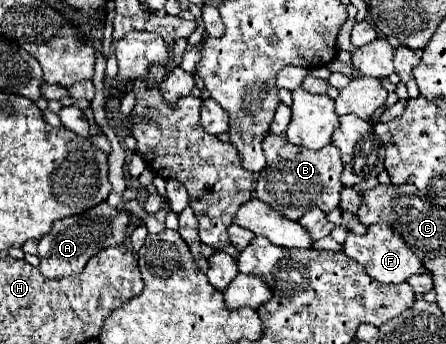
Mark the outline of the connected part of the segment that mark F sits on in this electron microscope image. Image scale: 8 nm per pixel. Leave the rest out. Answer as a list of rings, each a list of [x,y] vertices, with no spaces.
[[[372,224],[372,226],[368,226],[366,234],[362,234],[362,236],[356,236],[350,232],[344,242],[344,254],[348,254],[352,260],[360,262],[366,268],[366,272],[382,284],[398,284],[414,274],[426,272],[420,258],[404,244],[400,234],[392,232],[392,228],[388,224]]]

